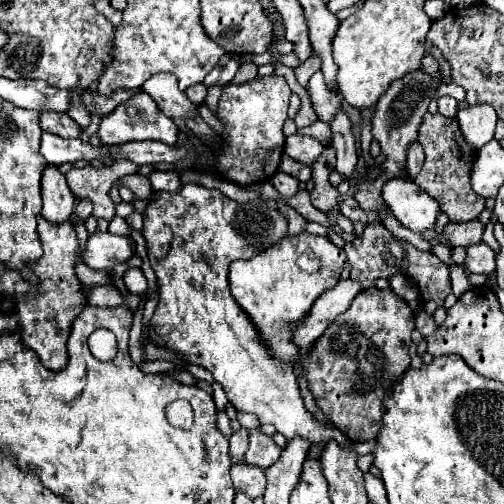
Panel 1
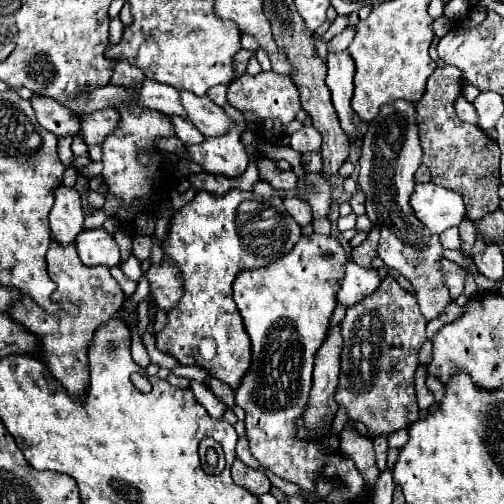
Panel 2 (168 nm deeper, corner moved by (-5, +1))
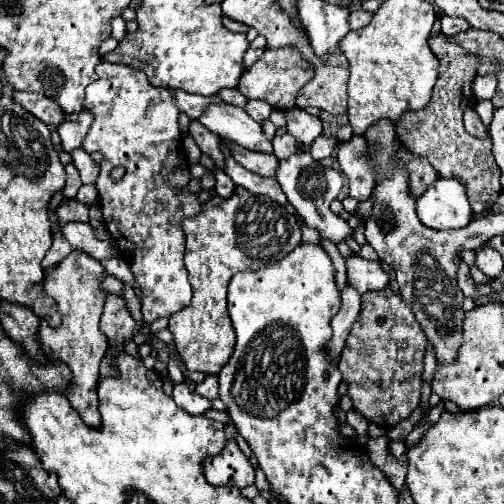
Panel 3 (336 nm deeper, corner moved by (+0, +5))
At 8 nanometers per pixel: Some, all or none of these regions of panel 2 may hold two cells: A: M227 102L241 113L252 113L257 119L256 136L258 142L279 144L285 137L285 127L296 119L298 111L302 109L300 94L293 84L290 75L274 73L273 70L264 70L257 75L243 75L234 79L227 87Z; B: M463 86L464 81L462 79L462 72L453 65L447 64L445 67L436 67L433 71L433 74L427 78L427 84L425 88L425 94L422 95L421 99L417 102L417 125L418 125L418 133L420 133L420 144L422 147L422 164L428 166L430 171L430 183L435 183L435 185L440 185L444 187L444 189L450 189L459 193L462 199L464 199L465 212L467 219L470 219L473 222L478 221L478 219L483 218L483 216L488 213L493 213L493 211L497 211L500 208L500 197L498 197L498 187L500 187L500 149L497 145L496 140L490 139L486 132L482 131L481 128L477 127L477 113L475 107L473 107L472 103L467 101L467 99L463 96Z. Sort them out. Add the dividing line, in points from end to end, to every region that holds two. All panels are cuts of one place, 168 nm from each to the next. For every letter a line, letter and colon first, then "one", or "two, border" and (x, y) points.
A: one
B: two, border (462, 94), (453, 102), (454, 112), (463, 120), (475, 124)

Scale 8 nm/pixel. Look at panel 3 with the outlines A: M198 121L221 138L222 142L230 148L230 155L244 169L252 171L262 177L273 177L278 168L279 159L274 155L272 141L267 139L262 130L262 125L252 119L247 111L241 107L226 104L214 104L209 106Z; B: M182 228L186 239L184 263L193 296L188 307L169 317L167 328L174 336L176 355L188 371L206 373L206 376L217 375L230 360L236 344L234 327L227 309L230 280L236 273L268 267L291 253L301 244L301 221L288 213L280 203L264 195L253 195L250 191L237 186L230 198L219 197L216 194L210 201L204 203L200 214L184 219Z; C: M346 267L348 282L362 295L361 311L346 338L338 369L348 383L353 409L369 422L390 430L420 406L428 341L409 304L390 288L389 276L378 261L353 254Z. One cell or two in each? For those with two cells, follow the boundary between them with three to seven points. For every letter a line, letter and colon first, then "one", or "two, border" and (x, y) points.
A: two, border (222, 141), (226, 139), (251, 150), (273, 154)
B: one
C: two, border (388, 286), (386, 285), (380, 290), (367, 290), (361, 294)

